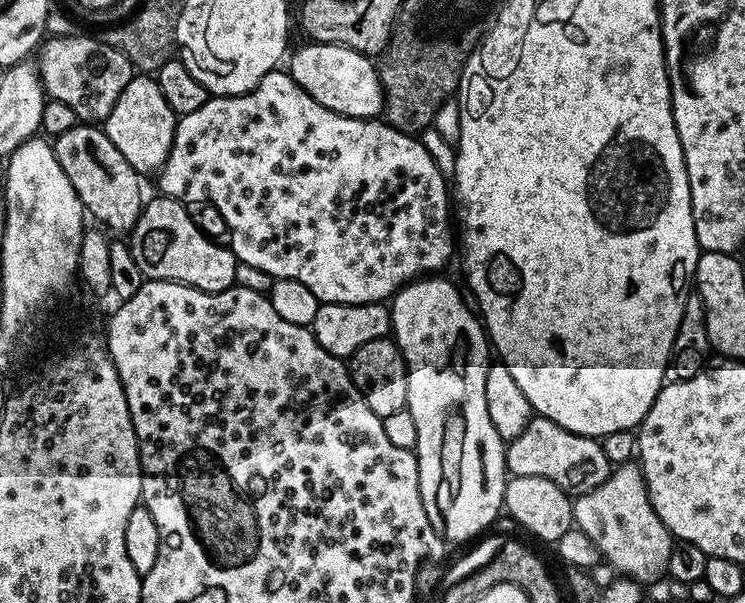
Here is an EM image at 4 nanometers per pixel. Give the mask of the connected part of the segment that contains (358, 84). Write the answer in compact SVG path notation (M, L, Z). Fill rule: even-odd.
M304 42L292 56L290 75L314 102L322 102L326 110L334 110L343 116L370 120L384 111L384 87L380 84L377 65L364 53L341 44L317 44Z

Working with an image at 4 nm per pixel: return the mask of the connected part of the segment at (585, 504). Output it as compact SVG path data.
M639 463L613 467L602 486L594 486L594 490L575 497L572 518L575 527L580 528L594 546L598 546L601 557L620 571L617 573L645 586L656 584L668 576L674 537L650 502Z

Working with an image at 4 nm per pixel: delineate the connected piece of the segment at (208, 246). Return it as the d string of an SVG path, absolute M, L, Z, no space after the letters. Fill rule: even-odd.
M163 194L157 200L149 199L140 211L138 222L130 233L130 247L138 270L149 280L173 280L189 284L203 292L221 292L236 284L236 255L231 247L215 244L192 221L187 207L179 200Z

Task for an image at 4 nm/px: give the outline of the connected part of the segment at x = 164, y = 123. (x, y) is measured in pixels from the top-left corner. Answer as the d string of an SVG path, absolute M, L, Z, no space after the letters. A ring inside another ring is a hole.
M136 74L126 90L122 90L118 102L114 102L114 110L110 110L108 117L102 121L102 127L110 142L118 146L122 158L126 158L126 162L130 162L137 172L147 174L164 167L174 142L177 119L176 112L170 110L170 102L166 102L156 79L148 74Z

